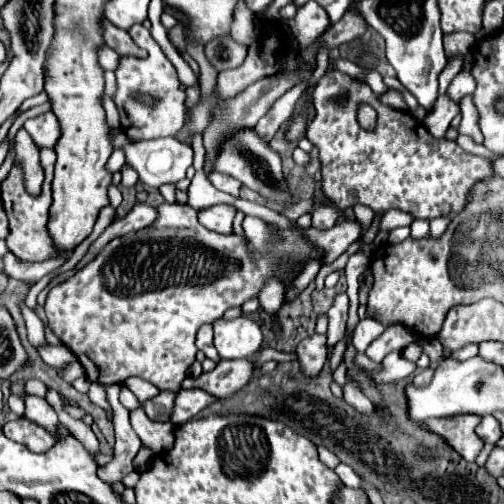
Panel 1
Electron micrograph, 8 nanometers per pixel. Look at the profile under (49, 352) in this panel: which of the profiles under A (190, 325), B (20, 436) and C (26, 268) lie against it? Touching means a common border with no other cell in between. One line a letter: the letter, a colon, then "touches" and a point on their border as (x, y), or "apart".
A: touches (71, 351)
B: apart
C: apart

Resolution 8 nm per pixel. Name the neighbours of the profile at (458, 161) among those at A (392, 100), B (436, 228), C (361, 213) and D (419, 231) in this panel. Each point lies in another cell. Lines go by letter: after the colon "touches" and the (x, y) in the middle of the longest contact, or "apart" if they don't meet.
A: touches (390, 107)
B: touches (441, 216)
C: touches (365, 205)
D: touches (423, 218)

